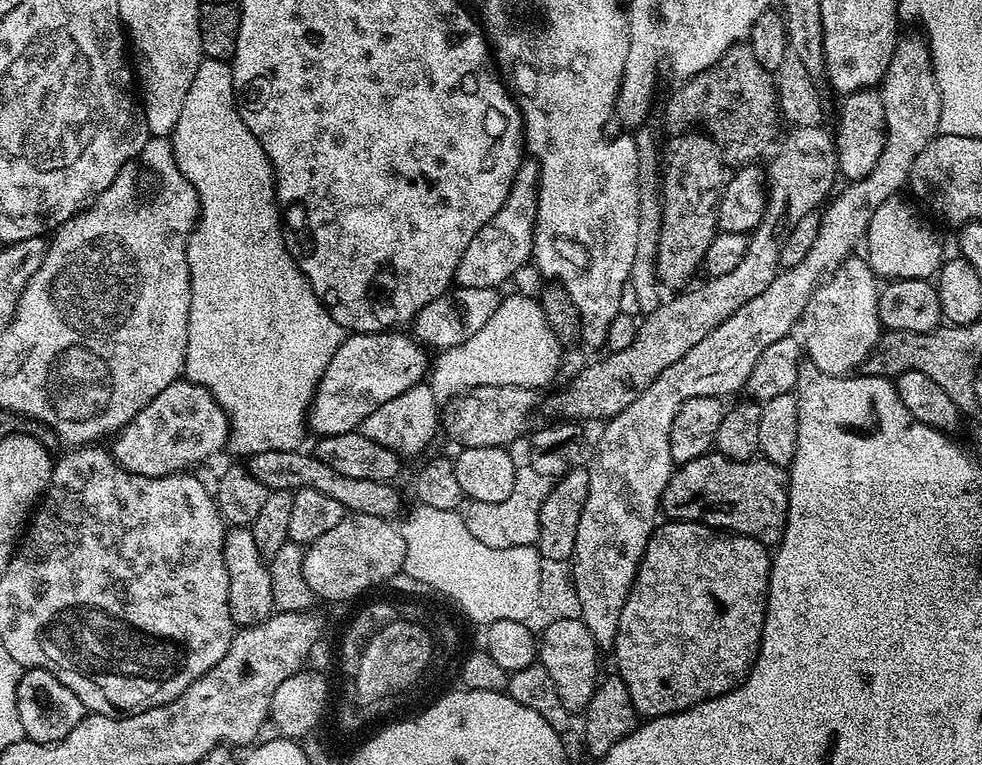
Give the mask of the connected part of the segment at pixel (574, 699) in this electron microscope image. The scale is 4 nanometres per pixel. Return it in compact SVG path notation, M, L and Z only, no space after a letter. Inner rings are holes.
M563 618L562 621L551 622L539 633L538 662L546 666L550 679L558 689L558 698L568 712L583 713L590 698L594 698L594 690L598 683L596 671L600 668L599 655L601 656L601 653L594 642L594 634L586 630L580 619Z

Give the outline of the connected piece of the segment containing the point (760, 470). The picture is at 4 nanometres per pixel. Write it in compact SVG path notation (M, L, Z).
M709 450L705 456L679 465L660 499L663 515L672 520L695 520L728 534L749 536L765 546L780 543L788 521L789 473L763 458L731 460Z

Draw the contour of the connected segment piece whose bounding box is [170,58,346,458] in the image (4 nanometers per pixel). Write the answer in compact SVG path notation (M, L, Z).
M204 58L204 59L201 59L201 61L200 61L200 65L199 65L199 66L198 66L198 74L194 74L194 82L190 82L190 90L189 90L189 91L188 91L188 93L187 93L187 94L186 94L186 99L185 99L185 100L184 100L184 102L183 102L183 105L182 105L182 114L181 114L181 115L180 115L180 117L179 117L179 118L178 118L178 126L177 126L177 127L176 127L176 129L175 129L175 130L174 130L174 131L172 131L172 134L171 134L171 137L170 137L170 143L171 143L171 145L172 145L172 149L173 149L173 150L174 150L174 158L175 158L175 159L176 159L176 161L177 161L177 162L178 162L178 170L182 170L182 174L183 174L183 175L184 175L184 177L185 177L185 178L187 178L187 179L188 179L188 181L190 181L190 183L191 183L191 184L192 184L192 185L193 185L193 186L194 186L194 190L195 190L195 191L196 191L196 193L197 193L197 194L198 194L198 198L199 198L199 199L200 199L200 218L199 218L199 220L197 220L197 221L196 221L196 230L195 230L195 231L194 231L194 232L192 232L192 233L191 233L191 234L190 234L190 238L189 238L189 239L188 239L188 269L189 269L189 270L190 270L190 294L191 294L191 295L192 295L192 297L191 297L191 298L190 298L190 318L189 318L189 319L188 319L188 341L187 341L187 342L186 342L186 362L185 362L185 363L184 363L184 371L183 371L183 375L184 375L184 376L185 376L185 377L187 377L187 379L189 379L189 380L191 380L191 381L192 381L192 383L194 383L194 384L197 384L197 385L198 385L198 386L202 386L202 387L203 387L203 388L205 388L205 389L206 389L206 390L210 390L210 394L211 394L211 395L212 395L212 396L213 396L213 398L214 398L214 399L215 399L215 400L216 400L216 401L217 401L217 402L218 402L218 406L222 406L222 410L223 410L223 411L224 411L224 413L225 413L225 414L226 414L226 415L228 415L228 442L227 442L227 445L226 445L226 448L227 448L227 451L228 451L228 452L229 452L229 453L230 453L230 452L231 452L231 451L232 451L232 452L233 452L233 454L234 454L234 455L236 455L236 458L250 458L250 457L252 457L252 456L253 456L253 455L254 455L254 454L258 454L258 453L259 453L259 452L265 452L265 451L266 451L266 450L290 450L290 451L291 451L291 452L294 452L294 451L297 451L297 449L299 449L299 448L300 448L300 447L301 447L301 445L300 445L300 443L302 443L302 442L303 442L303 440L304 440L304 428L305 428L305 432L306 432L306 425L307 425L307 424L308 424L308 414L309 414L309 411L310 411L310 409L311 409L311 406L312 406L312 400L313 400L313 399L314 399L314 397L315 397L315 396L316 396L316 387L317 387L317 386L318 386L318 382L319 382L319 381L320 381L320 379L321 379L321 378L322 378L322 374L323 374L323 373L324 373L324 371L325 371L325 370L326 370L326 366L330 366L330 358L334 358L334 354L335 354L335 353L336 353L336 351L337 351L337 350L338 350L338 346L342 346L342 342L343 342L343 341L344 341L344 337L345 337L345 335L346 335L346 330L345 330L345 328L343 328L343 327L342 327L342 326L338 326L338 322L334 322L334 318L333 318L333 317L332 317L332 316L331 316L331 315L330 315L330 313L328 313L328 311L326 311L326 309L325 309L325 308L324 308L324 303L322 303L322 302L321 302L321 300L320 300L320 299L318 299L318 297L317 297L317 296L316 296L316 295L315 295L315 294L314 294L314 290L313 290L313 289L312 289L312 287L311 287L311 286L310 286L310 282L309 282L309 281L308 281L308 279L306 279L306 277L305 277L305 276L304 276L304 275L303 275L303 274L302 274L302 270L301 270L301 269L300 269L300 268L299 268L299 267L298 267L298 265L296 265L296 263L295 263L295 262L294 262L294 258L293 258L293 257L292 257L292 255L291 255L291 254L290 254L290 250L289 250L289 249L288 249L288 247L287 247L287 246L286 246L286 242L285 242L285 241L284 241L284 229L283 229L283 227L282 227L282 209L281 209L281 207L280 207L280 205L279 205L279 204L277 204L277 203L276 203L276 177L275 177L275 176L273 176L273 175L272 175L272 163L271 163L271 162L270 162L270 161L268 161L268 159L267 159L267 158L266 158L266 154L265 154L265 153L264 153L264 151L263 151L263 150L262 150L262 146L261 146L261 145L260 145L260 143L259 143L259 142L258 142L258 138L254 138L254 134L250 134L250 130L249 130L249 129L248 129L248 127L247 127L247 126L246 126L246 122L242 122L242 118L241 118L241 117L240 117L240 109L239 109L239 108L237 108L237 107L236 107L236 91L235 91L235 90L234 90L234 82L233 82L233 81L232 81L232 66L231 66L231 63L229 63L229 61L226 61L226 60L210 60L210 59L207 59L207 58Z

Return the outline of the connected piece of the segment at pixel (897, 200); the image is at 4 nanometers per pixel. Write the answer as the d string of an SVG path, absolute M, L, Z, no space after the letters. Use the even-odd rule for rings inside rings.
M901 193L891 195L874 210L864 239L864 247L868 250L867 262L877 277L884 280L931 279L939 273L944 261L940 236L934 225L925 223L921 207L909 197L906 199L903 196Z

